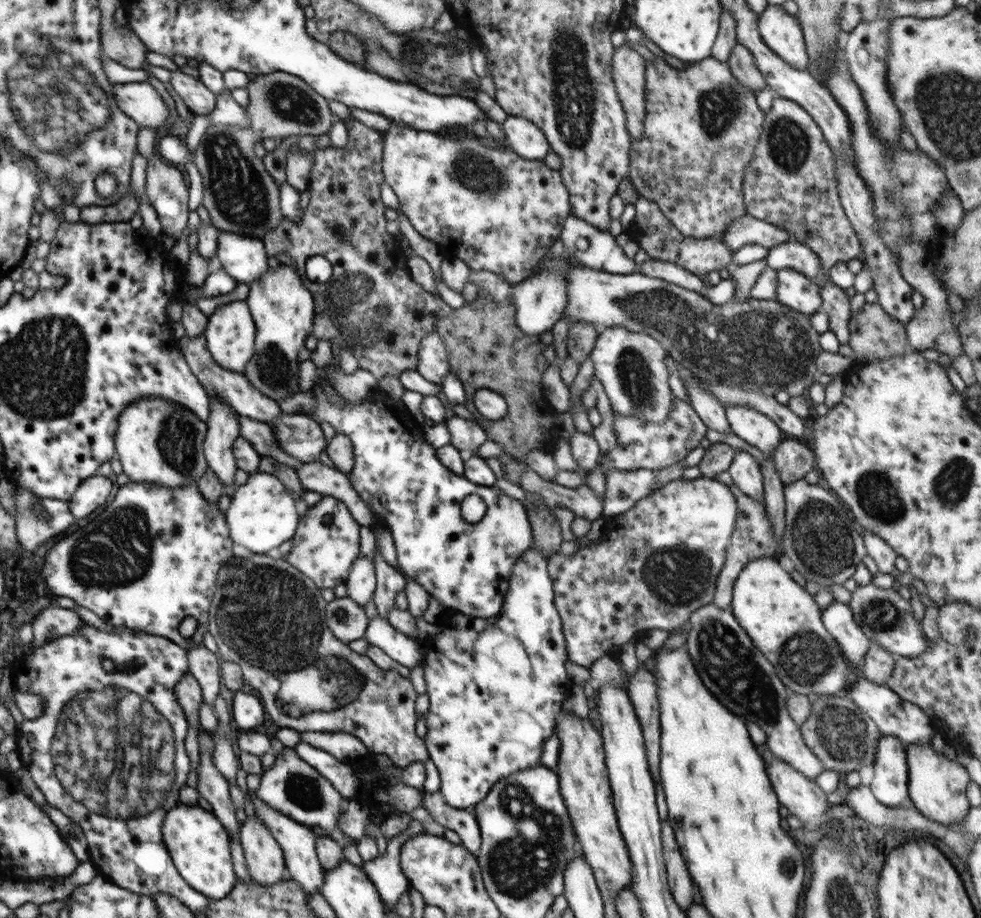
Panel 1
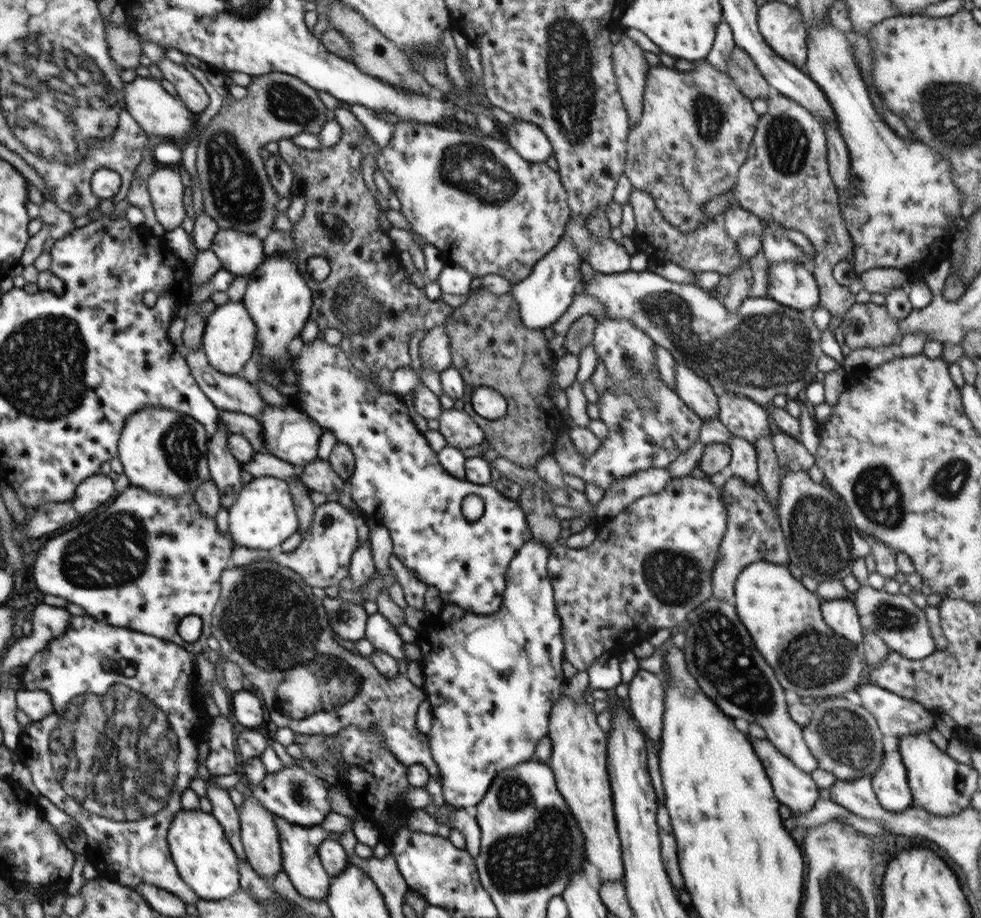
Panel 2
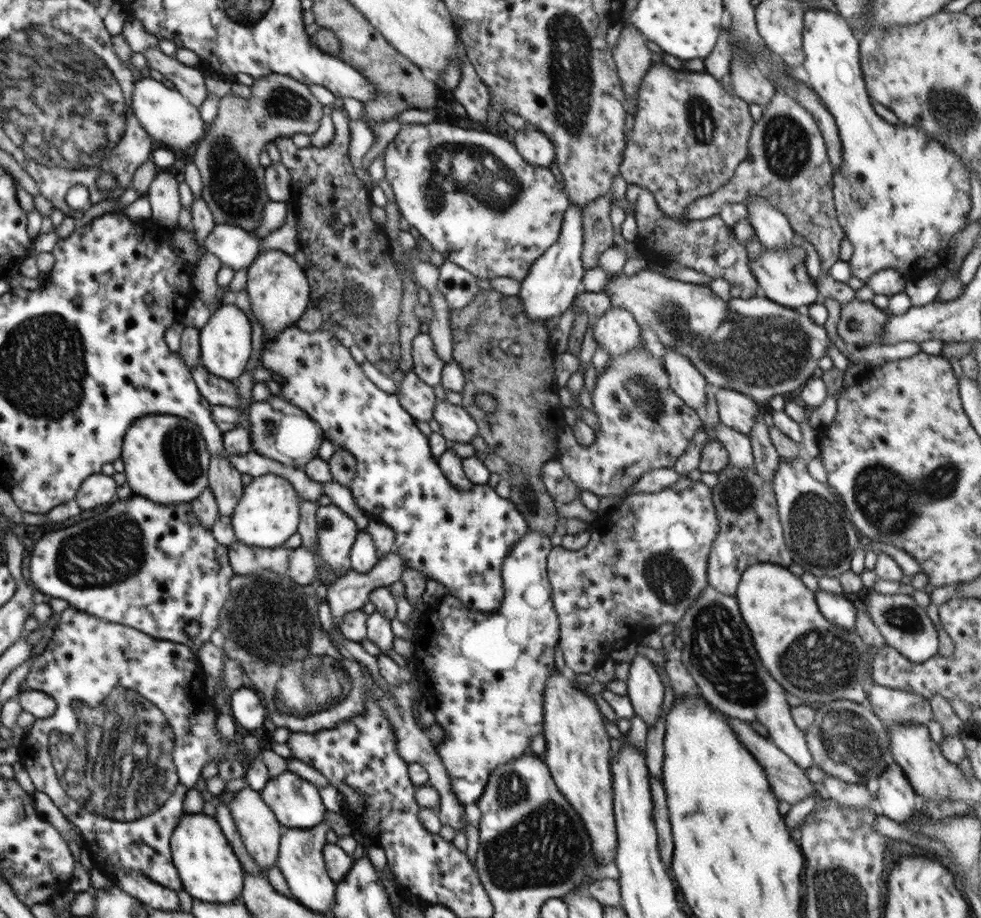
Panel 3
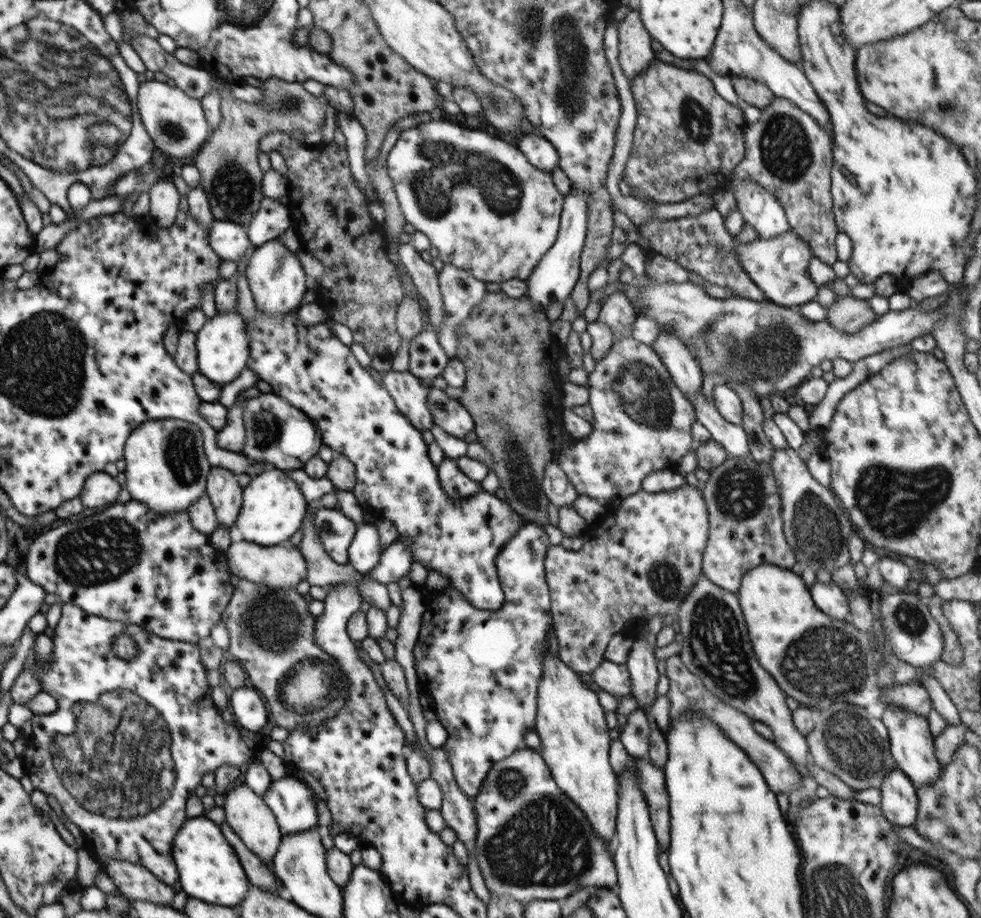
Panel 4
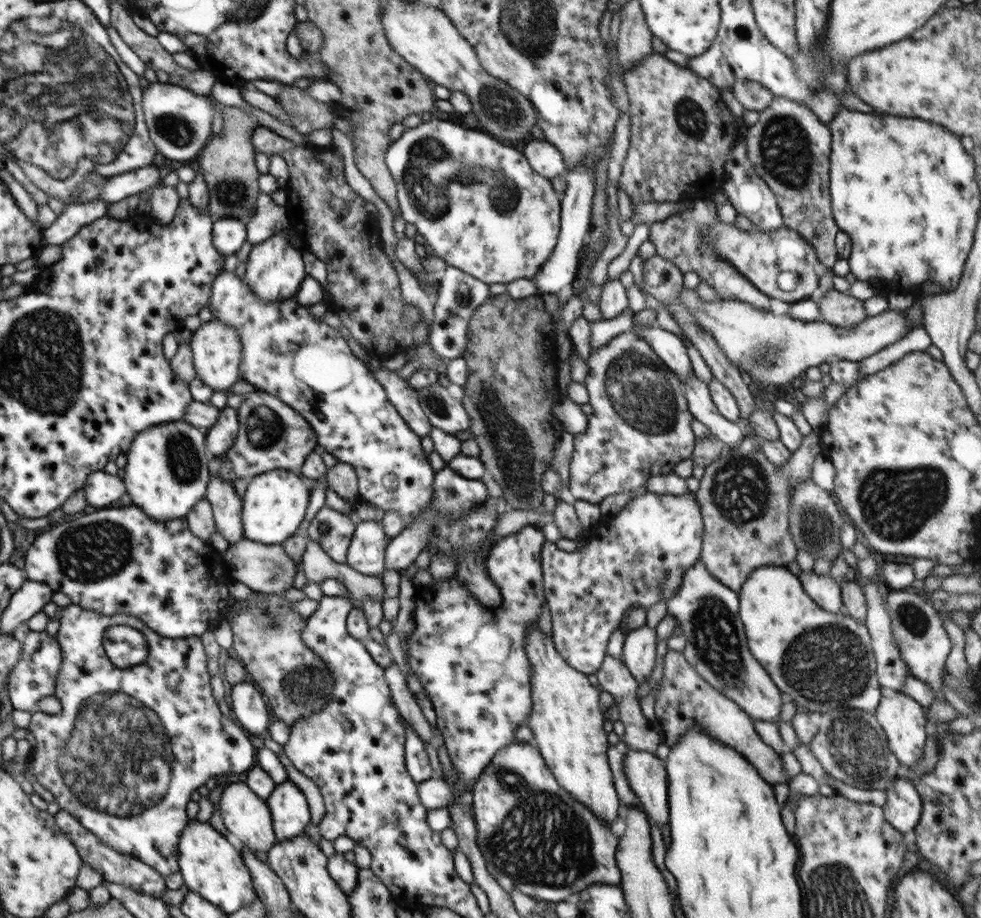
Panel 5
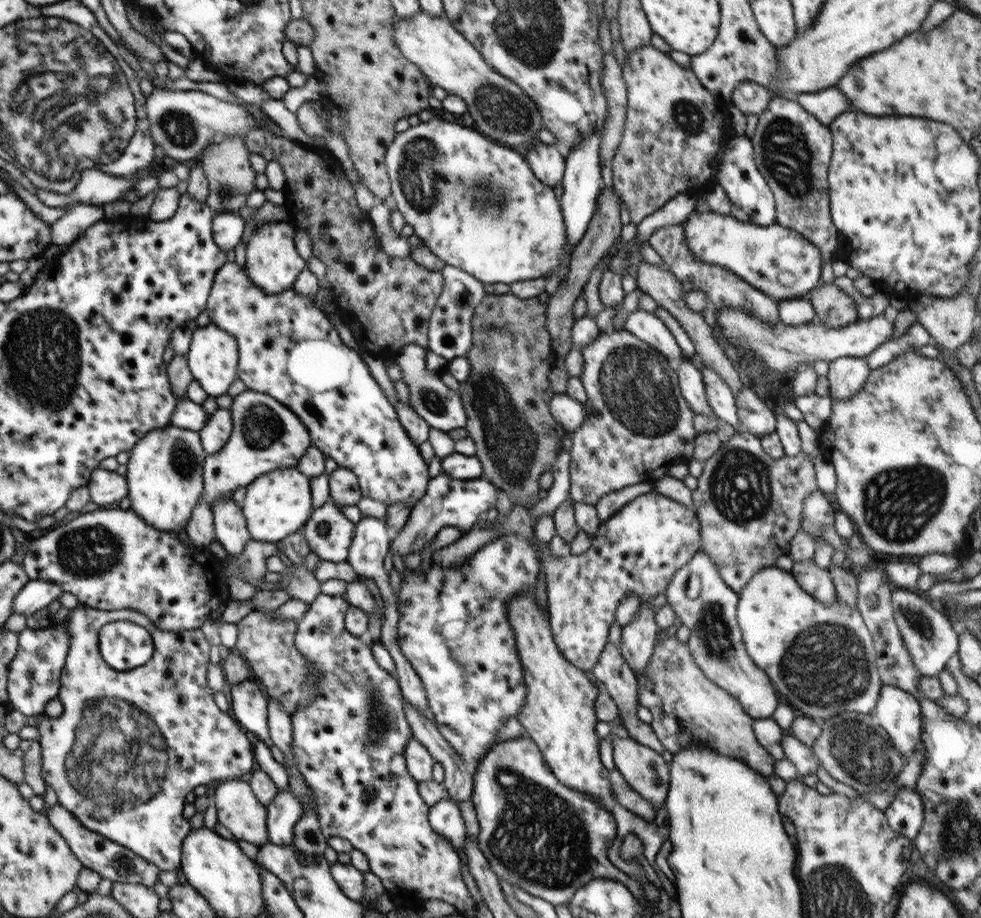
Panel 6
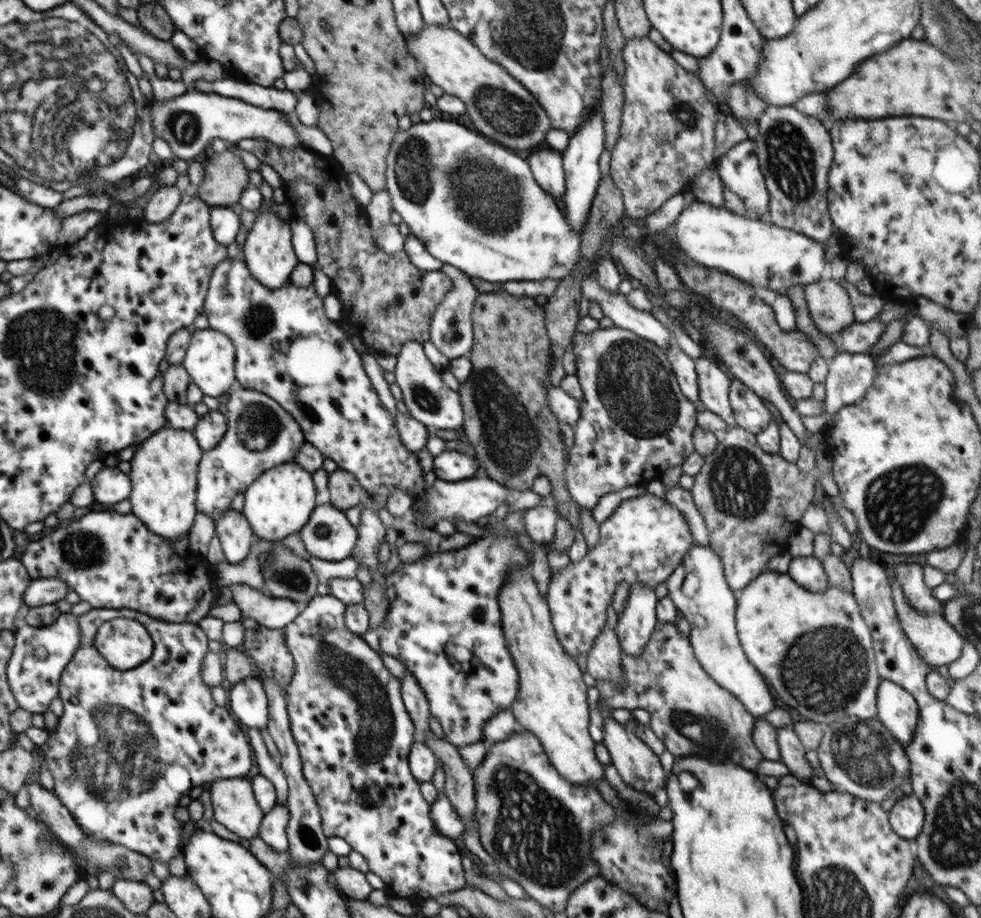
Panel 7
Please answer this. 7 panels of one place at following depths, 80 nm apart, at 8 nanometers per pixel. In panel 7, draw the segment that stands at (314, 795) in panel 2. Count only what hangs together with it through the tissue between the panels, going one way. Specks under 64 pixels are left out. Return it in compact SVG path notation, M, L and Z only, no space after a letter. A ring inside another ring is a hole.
M277 802L260 823L259 837L278 854L289 848L286 832L288 812L287 802L286 805Z

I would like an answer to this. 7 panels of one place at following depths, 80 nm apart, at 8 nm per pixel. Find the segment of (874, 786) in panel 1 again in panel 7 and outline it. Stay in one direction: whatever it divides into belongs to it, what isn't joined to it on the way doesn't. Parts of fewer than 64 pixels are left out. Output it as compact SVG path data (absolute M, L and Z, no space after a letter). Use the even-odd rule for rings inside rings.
M904 795L894 801L889 810L889 822L898 836L914 842L923 829L925 808L918 797Z

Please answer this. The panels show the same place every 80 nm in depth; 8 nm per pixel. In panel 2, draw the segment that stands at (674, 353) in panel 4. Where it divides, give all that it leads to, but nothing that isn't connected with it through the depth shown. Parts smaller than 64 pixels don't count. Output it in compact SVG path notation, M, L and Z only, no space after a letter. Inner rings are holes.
M676 362L677 395L703 420L719 418L719 390L700 378L690 367Z

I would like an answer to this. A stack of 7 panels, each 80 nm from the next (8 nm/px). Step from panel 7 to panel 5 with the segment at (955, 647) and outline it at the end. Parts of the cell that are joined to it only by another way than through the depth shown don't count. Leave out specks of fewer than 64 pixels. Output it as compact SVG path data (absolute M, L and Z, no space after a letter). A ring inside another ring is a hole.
M890 590L886 597L888 615L890 615L893 637L899 648L901 658L909 667L912 676L930 685L935 700L945 700L941 688L945 662L951 651L951 640L943 627L940 615L928 603L911 590Z

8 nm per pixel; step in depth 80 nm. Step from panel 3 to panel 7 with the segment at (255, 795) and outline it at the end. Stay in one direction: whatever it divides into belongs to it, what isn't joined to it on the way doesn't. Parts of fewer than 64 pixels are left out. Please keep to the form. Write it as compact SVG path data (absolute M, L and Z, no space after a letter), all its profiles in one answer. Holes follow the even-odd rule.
M220 778L211 783L214 819L236 836L250 840L259 836L263 810L255 799L251 781Z

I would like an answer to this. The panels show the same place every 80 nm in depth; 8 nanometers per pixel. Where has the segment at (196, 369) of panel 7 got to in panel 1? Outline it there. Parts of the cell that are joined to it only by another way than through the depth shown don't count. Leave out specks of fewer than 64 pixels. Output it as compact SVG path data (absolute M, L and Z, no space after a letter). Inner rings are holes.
M231 301L218 307L208 319L204 332L208 350L213 359L225 369L242 373L246 363L254 356L256 327L246 301Z

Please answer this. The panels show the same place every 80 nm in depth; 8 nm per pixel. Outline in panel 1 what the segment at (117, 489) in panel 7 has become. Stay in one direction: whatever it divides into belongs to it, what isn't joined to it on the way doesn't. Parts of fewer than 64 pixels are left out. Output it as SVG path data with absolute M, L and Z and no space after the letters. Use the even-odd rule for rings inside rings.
M97 473L87 477L75 491L73 498L68 501L71 513L77 519L86 518L108 500L112 488L114 488L112 481L102 474Z

